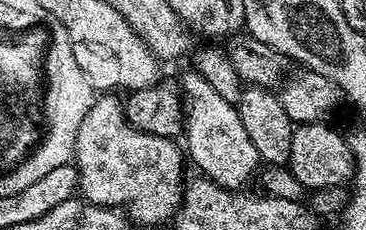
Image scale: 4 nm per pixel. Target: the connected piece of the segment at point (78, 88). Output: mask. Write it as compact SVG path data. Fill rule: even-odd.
M57 19L52 23L52 31L55 31L56 42L51 56L56 65L51 68L51 76L48 78L45 89L45 109L48 111L48 119L54 125L47 134L48 141L45 145L39 146L38 153L28 160L29 185L34 185L34 181L38 181L38 177L50 173L50 169L58 169L58 165L67 163L73 158L78 125L82 125L82 117L86 117L94 98L94 91L88 78L84 76L80 66L72 62L70 37ZM61 63L66 63L68 67L60 67Z

